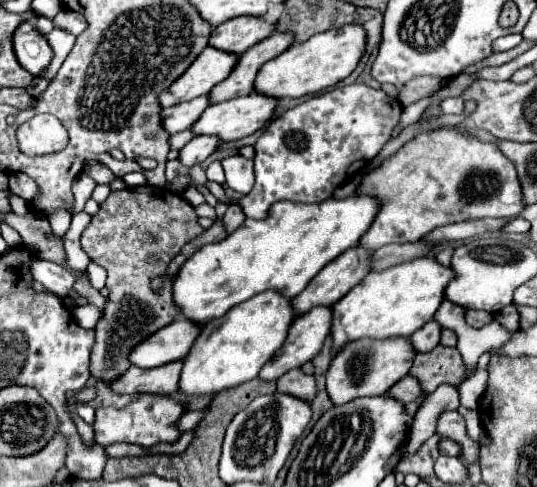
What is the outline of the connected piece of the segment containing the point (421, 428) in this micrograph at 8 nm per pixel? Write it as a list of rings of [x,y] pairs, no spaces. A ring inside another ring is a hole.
[[[441,384],[435,392],[431,392],[423,400],[423,404],[419,406],[419,410],[415,414],[415,422],[413,422],[413,428],[411,428],[411,438],[409,438],[409,444],[407,444],[407,450],[405,450],[405,458],[411,456],[413,452],[417,452],[421,448],[421,444],[435,434],[437,418],[445,410],[457,410],[457,408],[459,408],[457,386]]]

